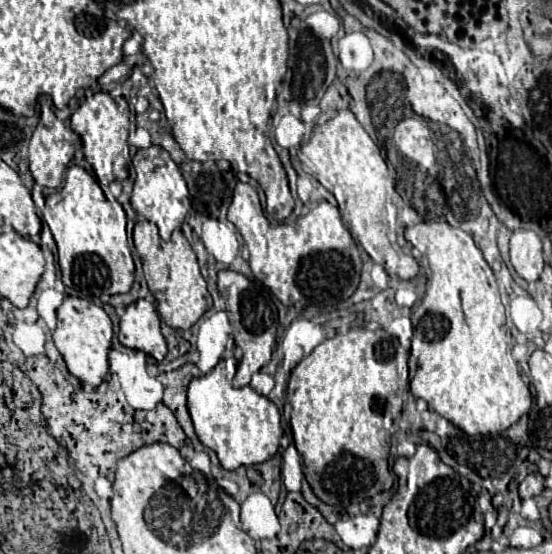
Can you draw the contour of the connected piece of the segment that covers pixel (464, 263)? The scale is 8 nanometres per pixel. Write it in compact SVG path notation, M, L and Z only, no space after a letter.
M448 223L430 225L426 257L430 261L432 283L420 305L412 311L412 355L418 357L418 371L410 381L410 391L416 399L424 399L430 409L440 413L466 435L500 433L528 413L533 398L528 385L524 385L520 377L516 359L512 357L514 339L506 329L504 305L500 301L494 273L484 261L474 239L466 231Z

